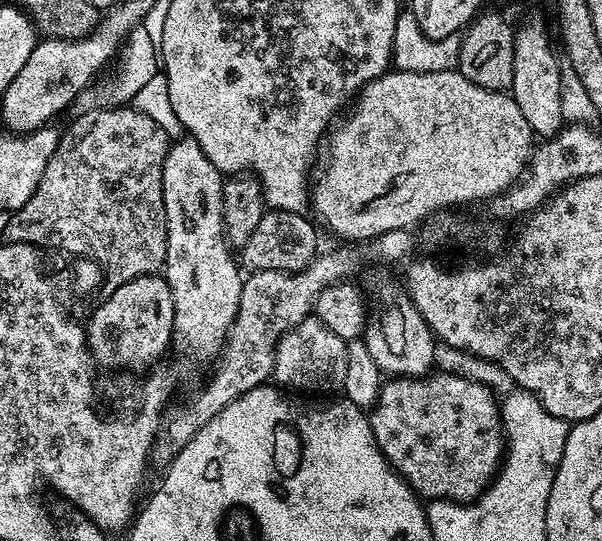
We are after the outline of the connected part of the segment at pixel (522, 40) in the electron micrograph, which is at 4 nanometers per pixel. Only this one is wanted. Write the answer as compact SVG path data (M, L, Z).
M532 18L515 27L514 80L510 93L518 108L522 108L522 116L526 116L526 124L530 124L533 135L540 140L553 138L565 125L558 88L559 64L560 60L552 52L548 30L542 19Z

